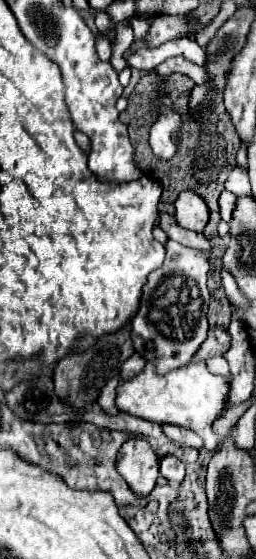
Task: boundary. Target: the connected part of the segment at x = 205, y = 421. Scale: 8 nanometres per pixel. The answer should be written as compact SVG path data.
M201 362L189 364L187 368L183 366L165 376L157 376L155 368L147 364L143 372L137 374L133 380L121 382L117 386L115 406L121 412L127 412L131 416L145 418L157 424L175 424L181 428L189 428L197 436L201 436L203 448L213 452L221 442L219 434L213 430L213 424L225 414L227 396L229 396L229 380L223 376L211 374Z

